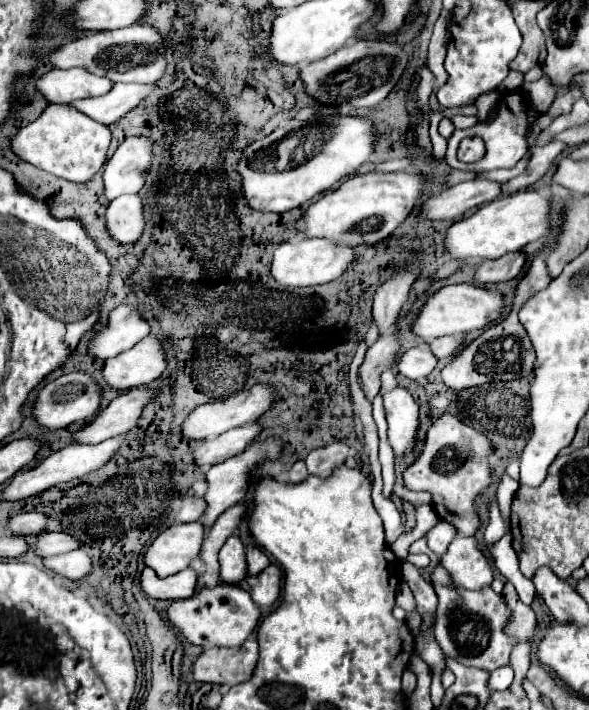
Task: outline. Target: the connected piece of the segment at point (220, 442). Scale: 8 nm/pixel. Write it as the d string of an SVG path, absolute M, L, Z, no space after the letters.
M250 423L250 425L230 429L214 439L206 439L196 447L194 461L198 467L212 467L216 463L222 463L242 453L248 447L248 443L252 443L254 437L258 437L260 433L262 433L262 425Z

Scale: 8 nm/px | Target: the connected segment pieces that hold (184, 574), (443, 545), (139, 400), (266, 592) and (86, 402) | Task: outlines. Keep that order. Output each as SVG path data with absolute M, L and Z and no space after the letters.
M146 567L142 573L142 587L156 599L186 599L192 597L198 587L198 573L188 567L176 575L162 579L154 573L154 569Z
M440 521L436 527L432 527L430 531L428 531L428 547L436 553L436 555L444 555L446 553L446 549L448 549L448 545L452 543L452 539L454 539L454 535L456 535L456 529L454 529L454 525L450 525L450 523L446 523L446 521Z
M130 389L116 397L106 409L100 409L96 419L82 431L74 433L72 443L100 443L116 435L124 435L138 425L142 409L156 397L156 389Z
M268 565L260 575L258 575L258 585L250 589L250 595L256 605L262 609L268 609L276 603L280 597L280 581L282 581L282 571L278 565Z
M78 371L78 373L62 375L62 377L46 383L40 389L40 395L34 405L34 417L40 425L44 425L48 429L66 429L72 423L86 421L88 417L92 417L100 409L100 403L102 403L100 385L88 373Z

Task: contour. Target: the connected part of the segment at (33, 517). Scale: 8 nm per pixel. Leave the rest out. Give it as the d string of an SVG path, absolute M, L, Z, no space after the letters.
M22 513L10 519L8 531L14 535L40 535L46 531L48 517L42 513Z

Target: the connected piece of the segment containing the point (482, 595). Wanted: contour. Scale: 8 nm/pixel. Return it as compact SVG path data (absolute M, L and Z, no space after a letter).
M438 563L432 571L432 585L438 595L434 637L442 647L444 655L466 667L478 667L486 671L494 671L502 665L508 665L508 655L516 641L514 637L508 637L504 633L506 621L510 621L510 609L502 593L494 593L490 585L480 591L458 589L452 583L446 585L446 579L450 577L446 569Z

